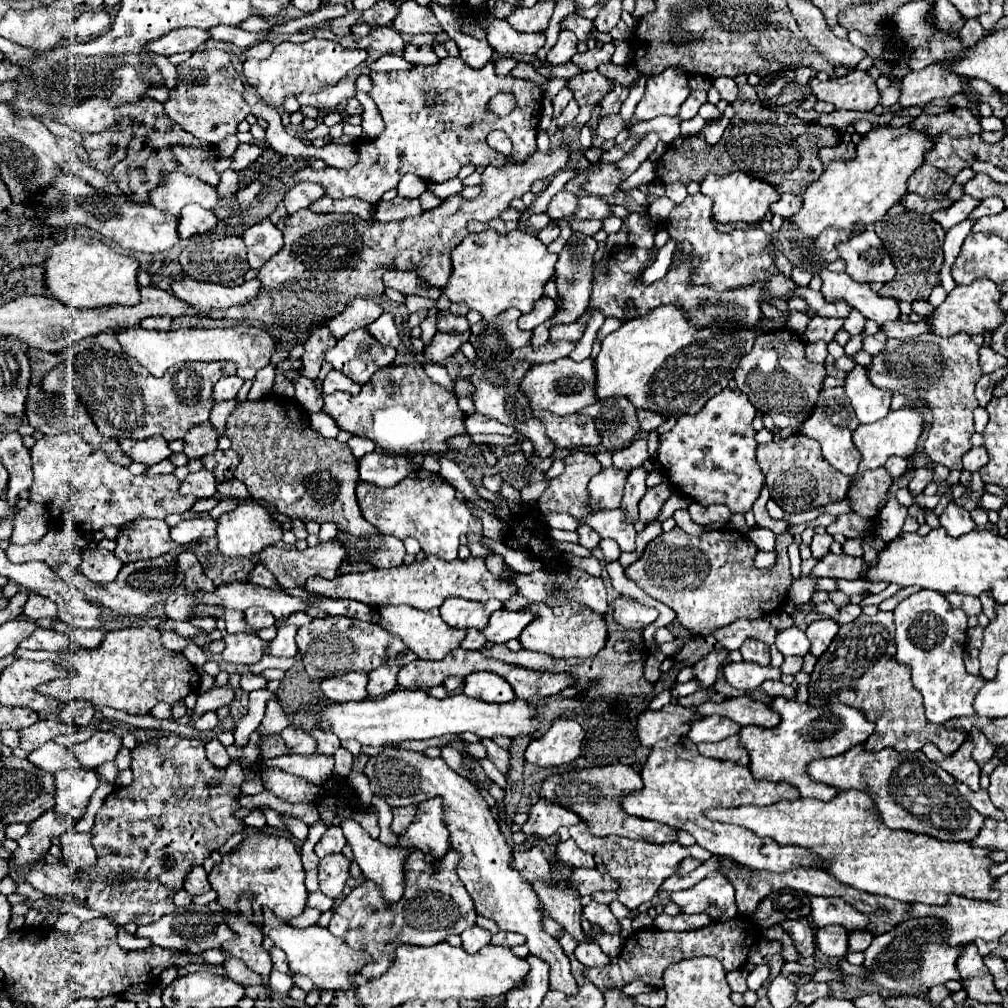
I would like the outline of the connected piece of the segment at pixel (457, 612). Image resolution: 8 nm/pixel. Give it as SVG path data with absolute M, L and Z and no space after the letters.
M448 598L440 606L442 620L446 620L454 628L476 628L484 630L492 612L502 608L502 602L488 600L486 604L468 602L464 598Z

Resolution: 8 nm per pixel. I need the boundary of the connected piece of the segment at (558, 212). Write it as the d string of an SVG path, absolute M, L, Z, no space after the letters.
M562 190L560 194L556 194L556 196L552 198L552 202L548 204L546 214L548 214L552 220L558 220L558 218L562 218L562 216L572 216L572 214L576 214L576 204L578 204L578 196L572 194L572 192Z

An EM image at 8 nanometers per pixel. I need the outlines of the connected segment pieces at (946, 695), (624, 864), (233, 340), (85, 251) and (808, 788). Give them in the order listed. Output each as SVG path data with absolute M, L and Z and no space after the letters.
M920 590L896 606L894 622L898 644L896 660L912 668L912 682L924 698L926 718L934 724L944 724L958 718L958 714L976 714L972 702L982 688L984 678L972 676L964 668L968 616L960 608L954 608L944 594Z
M584 822L572 826L570 834L576 840L576 844L578 844L580 850L584 850L588 854L594 854L594 856L600 856L606 862L608 874L620 884L620 888L618 888L618 900L628 910L634 910L642 902L652 900L654 894L660 890L662 882L666 878L670 878L678 870L678 866L682 864L684 858L694 856L698 860L708 860L712 856L710 852L706 852L698 844L694 844L694 846L682 846L678 842L672 842L672 844L650 844L650 842L644 842L644 840L636 840L634 842L634 840L628 840L628 838L620 838L620 836L596 838L596 836L592 836L588 832L588 826Z
M238 326L238 328L212 328L212 330L198 330L198 328L180 328L170 332L158 330L144 330L144 328L126 328L116 332L118 342L122 344L124 352L136 358L144 368L150 370L152 376L160 378L164 372L178 364L178 362L214 362L214 360L228 360L238 366L238 376L250 380L256 372L270 364L272 354L276 352L274 338L258 326Z
M66 238L48 250L44 262L44 282L52 298L72 308L102 308L112 304L134 306L140 300L138 292L138 260L114 252L102 240L94 238Z
M778 696L778 698L772 700L772 708L782 716L782 722L776 728L766 730L766 728L760 728L760 726L744 726L738 734L742 744L750 752L750 770L752 770L754 778L772 780L772 782L790 782L792 786L796 786L800 790L800 796L804 796L804 798L818 798L818 800L824 800L824 802L832 800L840 790L836 790L832 786L824 786L824 782L812 780L808 776L808 764L812 760L818 760L818 758L840 756L846 750L854 748L856 744L866 742L868 736L874 732L874 724L866 720L864 712L860 712L858 708L848 708L846 704L830 704L830 706L816 708L816 706L810 706L810 704L800 704L792 698Z

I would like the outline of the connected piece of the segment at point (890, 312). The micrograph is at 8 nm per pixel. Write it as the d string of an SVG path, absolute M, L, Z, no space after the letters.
M822 268L822 270L820 270L820 278L824 280L824 284L822 284L822 294L826 296L826 300L846 300L852 308L856 308L858 312L862 312L864 318L874 320L878 326L884 326L886 322L896 322L896 320L900 318L898 300L878 296L876 292L870 290L868 284L858 284L858 282L854 282L852 278L846 276L846 272L828 272L826 268Z

